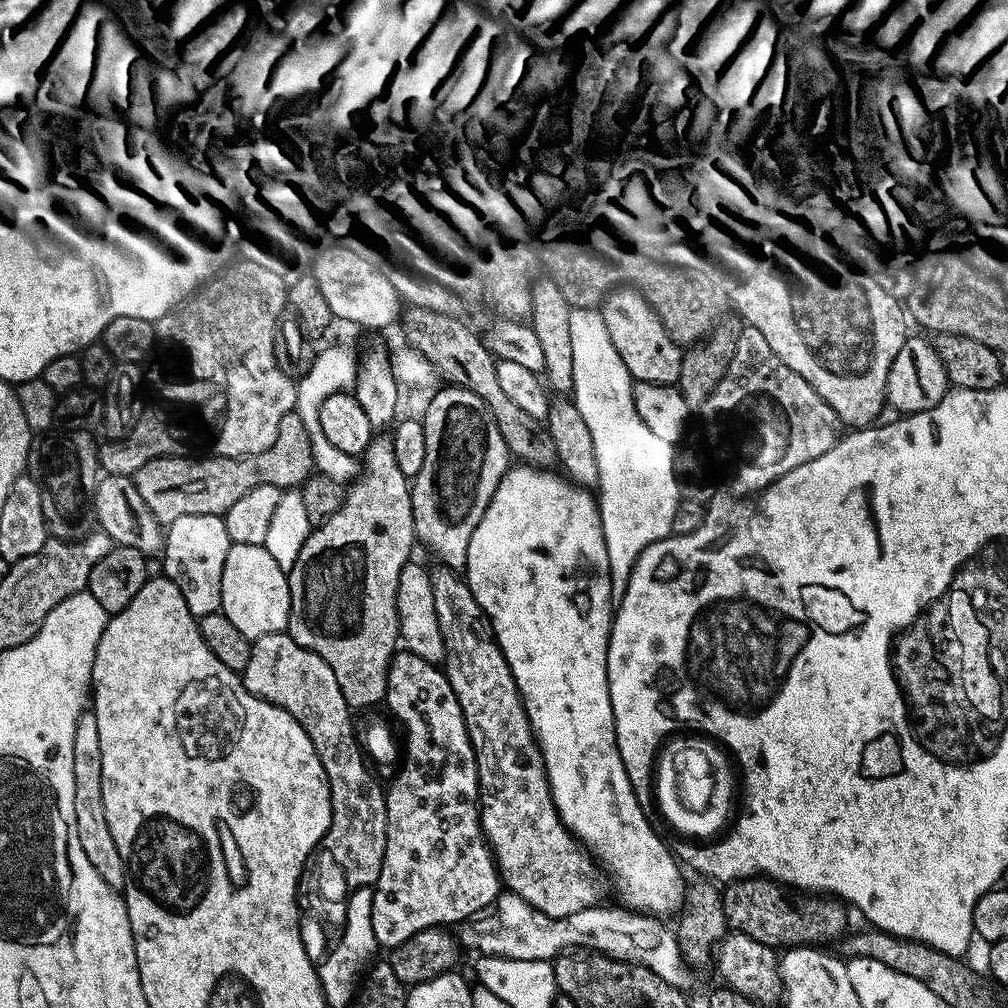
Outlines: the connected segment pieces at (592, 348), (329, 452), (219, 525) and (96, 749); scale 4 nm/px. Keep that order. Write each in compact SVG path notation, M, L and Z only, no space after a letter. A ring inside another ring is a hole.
M596 308L570 311L570 351L574 354L574 386L570 396L586 421L598 458L600 525L610 564L612 595L623 596L634 562L646 546L672 535L674 510L682 499L672 466L673 445L662 442L638 418L632 398L633 378L626 370Z
M332 344L329 348L317 351L312 357L312 365L308 368L305 376L299 377L296 384L296 407L295 412L302 418L303 425L306 426L307 433L311 440L311 454L313 467L321 474L341 482L351 482L356 479L362 464L357 457L346 454L338 450L338 446L330 446L330 442L322 436L318 414L322 402L330 394L347 392L356 383L356 373L358 365L358 353L348 344Z
M186 514L182 518L174 518L174 522L167 525L162 549L162 572L180 587L182 598L186 598L186 606L192 616L199 618L220 611L222 570L226 566L226 554L232 546L223 516Z
M91 710L81 714L74 730L74 822L78 826L78 842L86 850L86 858L90 858L90 866L102 874L111 888L123 889L126 873L122 854L114 846L114 834L110 834L102 806L102 745L98 739L98 718Z

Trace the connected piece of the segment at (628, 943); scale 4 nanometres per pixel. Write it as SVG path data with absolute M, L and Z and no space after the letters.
M504 890L490 910L459 925L458 939L465 949L473 948L480 956L500 956L502 959L552 962L561 952L569 950L601 952L615 960L625 960L627 964L646 966L646 970L654 970L654 974L670 986L687 989L690 968L684 963L676 933L671 927L668 929L664 922L650 914L623 906L604 907L587 908L566 918L554 918L542 914L542 910L534 910L526 898L518 898L518 894Z

